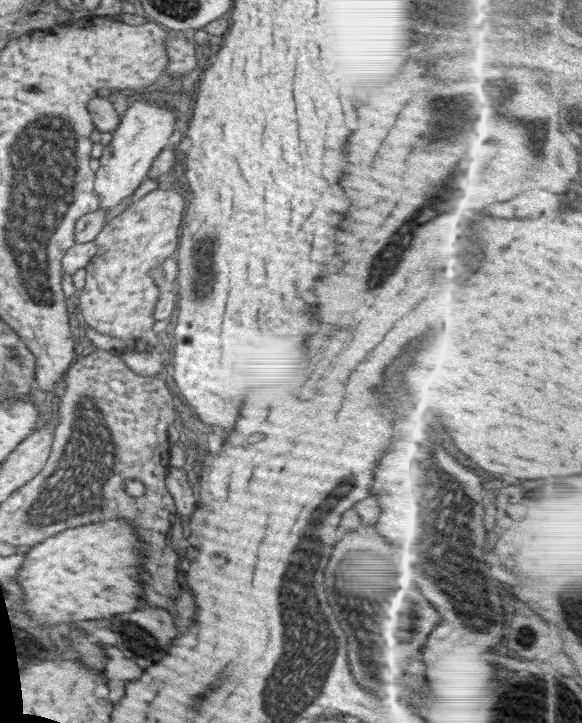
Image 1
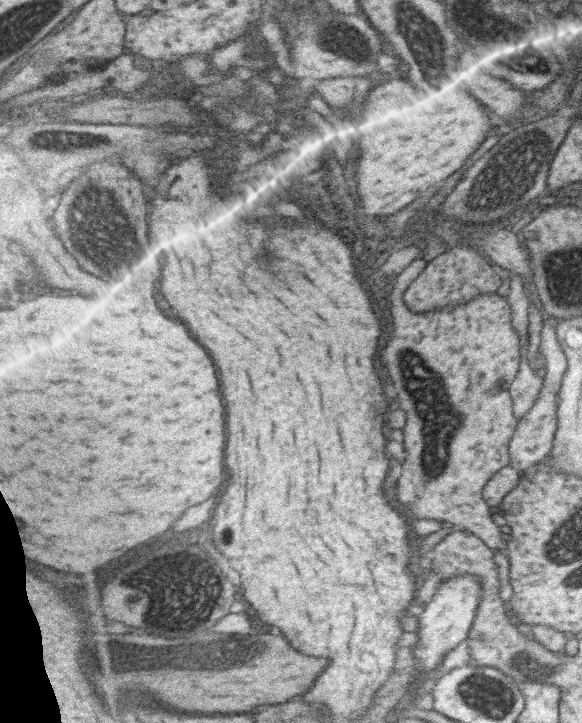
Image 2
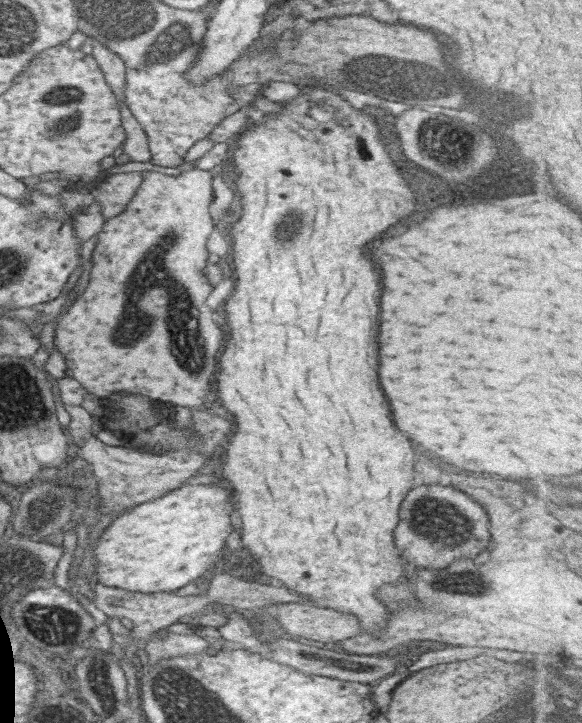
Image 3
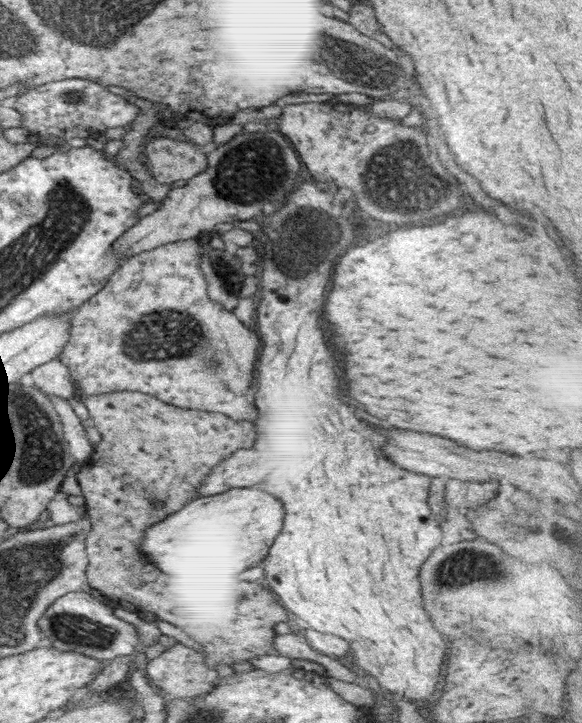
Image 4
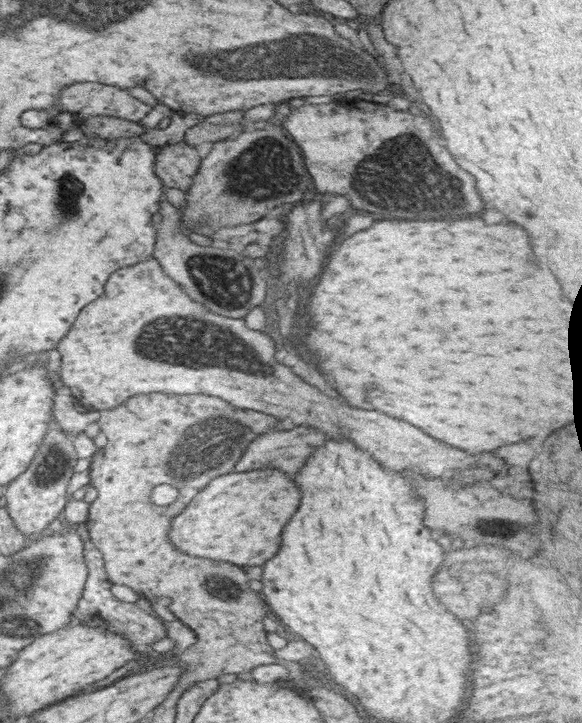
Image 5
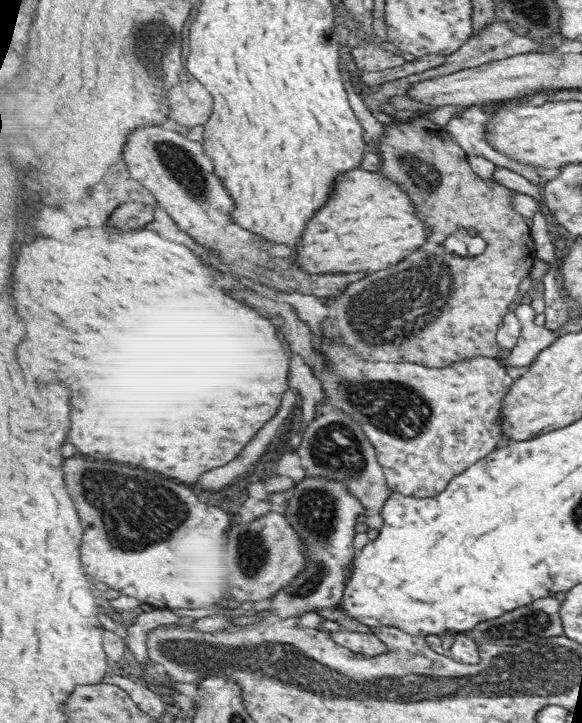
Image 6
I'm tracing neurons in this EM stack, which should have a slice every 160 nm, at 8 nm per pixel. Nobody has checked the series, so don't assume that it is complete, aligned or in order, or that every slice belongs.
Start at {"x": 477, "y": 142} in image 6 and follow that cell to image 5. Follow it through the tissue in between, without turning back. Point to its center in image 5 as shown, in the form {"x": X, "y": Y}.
{"x": 97, "y": 608}

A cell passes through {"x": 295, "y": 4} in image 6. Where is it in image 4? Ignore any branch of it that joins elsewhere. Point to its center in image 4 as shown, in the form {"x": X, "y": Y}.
{"x": 353, "y": 527}

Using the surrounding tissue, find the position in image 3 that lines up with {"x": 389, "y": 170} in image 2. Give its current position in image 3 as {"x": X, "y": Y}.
{"x": 163, "y": 536}

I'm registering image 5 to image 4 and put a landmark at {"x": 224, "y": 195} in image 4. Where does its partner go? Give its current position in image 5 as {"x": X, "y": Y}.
{"x": 218, "y": 203}

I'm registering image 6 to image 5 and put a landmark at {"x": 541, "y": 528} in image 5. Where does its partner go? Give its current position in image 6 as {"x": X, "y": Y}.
{"x": 99, "y": 130}

